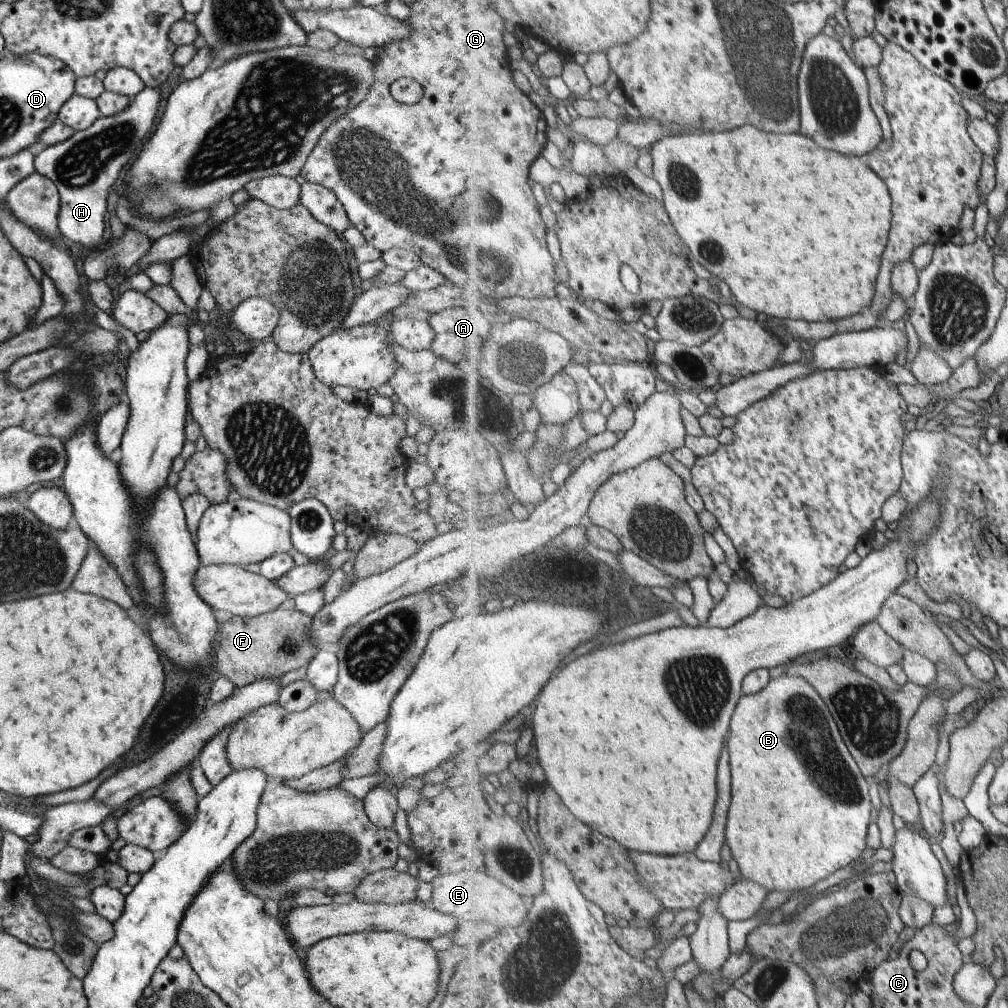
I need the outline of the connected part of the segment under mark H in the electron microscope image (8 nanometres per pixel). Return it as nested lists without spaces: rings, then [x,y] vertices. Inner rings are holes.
[[[144,87],[120,113],[100,116],[91,126],[74,131],[68,139],[46,146],[33,157],[34,172],[48,178],[59,193],[57,226],[67,240],[87,250],[101,247],[107,190],[127,162],[131,162],[131,156],[140,149],[149,128],[154,125],[159,93],[158,87]]]

